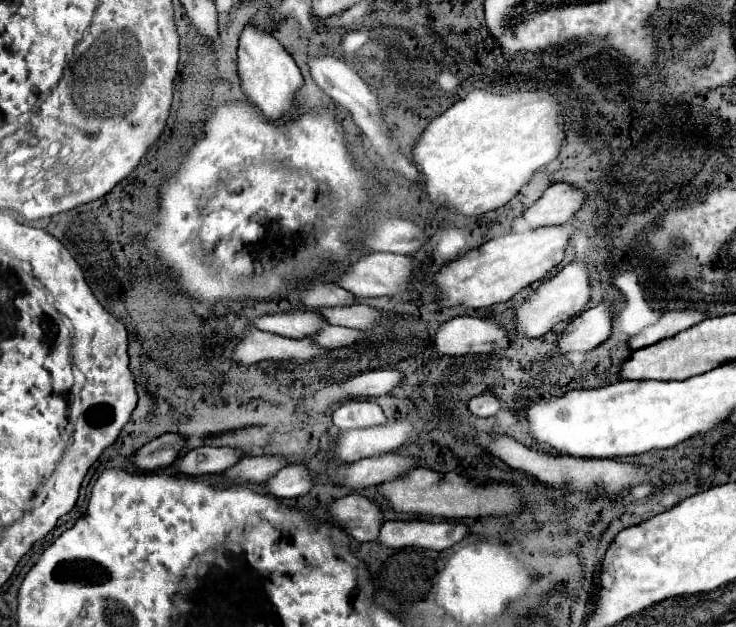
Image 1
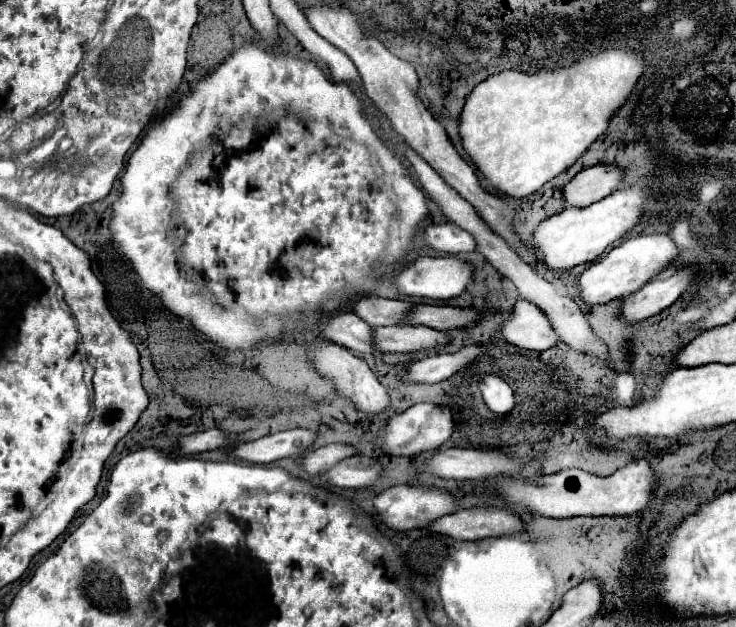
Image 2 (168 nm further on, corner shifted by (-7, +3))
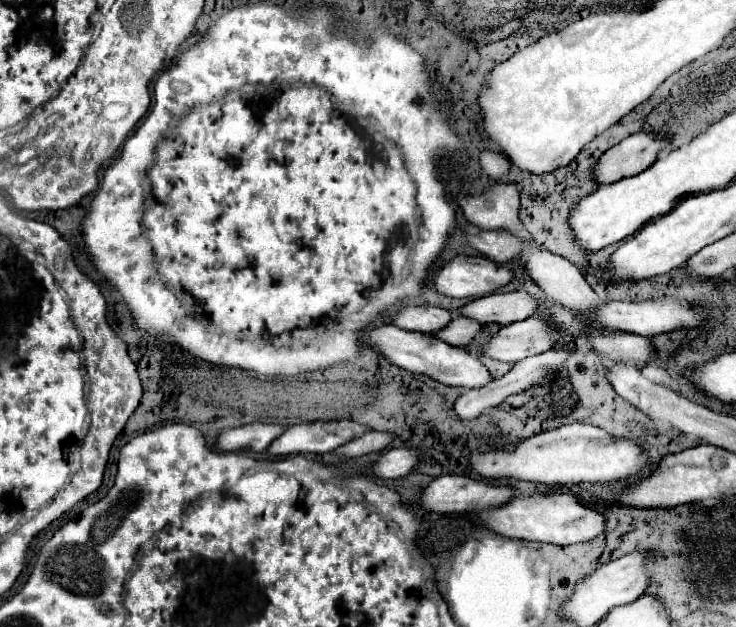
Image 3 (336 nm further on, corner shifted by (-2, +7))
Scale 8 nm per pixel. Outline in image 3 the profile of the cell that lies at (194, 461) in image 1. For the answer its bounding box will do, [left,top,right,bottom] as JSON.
[267,421,367,457]

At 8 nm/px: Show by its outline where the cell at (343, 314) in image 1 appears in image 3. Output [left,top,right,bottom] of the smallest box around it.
[457,291,539,325]

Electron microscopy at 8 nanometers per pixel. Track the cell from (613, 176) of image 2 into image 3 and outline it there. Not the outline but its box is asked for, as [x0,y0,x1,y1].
[591,133,663,185]

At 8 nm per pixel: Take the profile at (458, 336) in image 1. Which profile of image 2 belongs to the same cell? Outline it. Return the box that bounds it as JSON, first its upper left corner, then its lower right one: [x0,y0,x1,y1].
[500,299,558,351]

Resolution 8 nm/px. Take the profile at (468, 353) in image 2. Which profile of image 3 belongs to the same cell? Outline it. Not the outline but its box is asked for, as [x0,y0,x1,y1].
[479,317,557,363]

